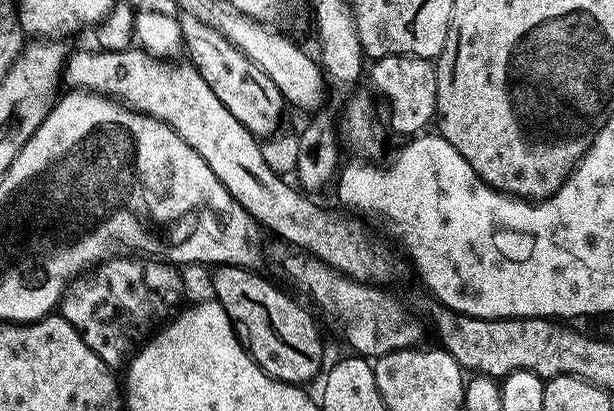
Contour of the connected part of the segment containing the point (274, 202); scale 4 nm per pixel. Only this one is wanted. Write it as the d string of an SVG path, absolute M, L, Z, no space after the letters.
M115 47L112 49L107 49L105 51L97 51L98 53L74 53L71 52L67 56L64 62L64 81L67 81L67 86L70 89L84 89L88 93L98 93L101 97L109 97L111 102L121 103L125 108L133 111L135 114L143 113L146 117L155 117L155 122L161 123L171 134L174 133L181 144L192 147L196 151L196 155L200 155L200 159L204 159L204 163L208 163L208 167L212 167L212 175L216 175L216 179L220 179L220 183L224 183L224 187L232 195L232 199L236 199L236 203L240 203L240 207L244 207L244 211L251 219L254 220L263 230L266 229L270 233L275 233L282 241L287 241L287 246L297 247L299 250L305 251L310 254L312 257L318 257L325 265L330 265L333 269L338 270L339 273L344 273L348 277L354 278L355 281L360 281L363 283L386 283L382 281L390 281L394 277L394 257L385 249L382 245L377 245L372 238L366 234L366 229L361 225L363 222L361 220L355 219L350 215L343 215L341 212L338 213L329 213L326 209L320 209L314 202L309 201L306 196L303 195L293 184L292 186L286 182L287 178L285 176L279 175L272 171L272 167L268 167L268 163L264 159L262 154L261 144L256 140L255 136L248 132L245 129L244 124L240 123L239 119L236 119L235 116L228 111L227 107L224 107L224 104L220 103L220 99L212 93L212 88L208 87L208 83L201 78L201 75L194 69L190 63L184 63L184 65L174 65L178 63L171 63L169 60L163 59L161 57L154 57L150 53L145 53L143 49L137 47L131 47L131 49L121 49L121 47Z

